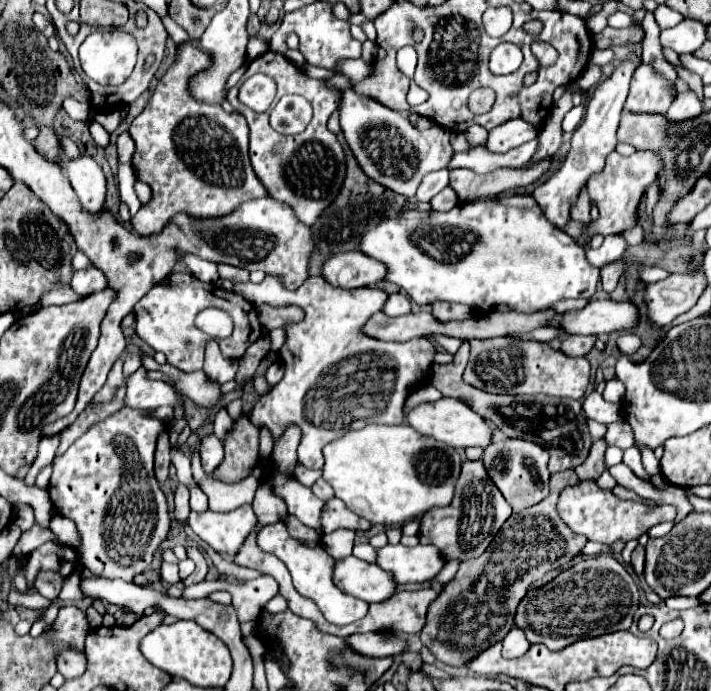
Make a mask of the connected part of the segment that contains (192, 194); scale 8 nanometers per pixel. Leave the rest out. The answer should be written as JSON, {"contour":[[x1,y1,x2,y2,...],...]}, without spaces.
{"contour":[[191,43,179,45,177,59,159,79,147,107,129,125,129,135,135,141,135,153,131,161,135,177,151,187,151,201,143,205,131,219,133,229,139,235,161,231,161,227,165,227,165,223,169,223,169,217,173,217,177,211,185,211,193,217,221,217,233,211,243,201,265,197,265,187,261,187,261,181,249,167,249,127,245,123,245,117,237,113,225,113,221,107,197,101,189,93,189,79,209,69,211,63,211,55,207,55,199,47]]}

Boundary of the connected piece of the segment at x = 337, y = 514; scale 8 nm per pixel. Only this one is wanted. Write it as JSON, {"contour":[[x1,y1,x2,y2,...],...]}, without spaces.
{"contour":[[329,499,321,513,321,531,333,533,335,529,361,529,367,531,371,525,349,511,339,499]]}

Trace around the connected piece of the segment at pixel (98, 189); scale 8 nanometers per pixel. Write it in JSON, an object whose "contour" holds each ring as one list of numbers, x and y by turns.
{"contour":[[59,155,57,165,67,173,79,201,85,203,89,211,97,211,97,207,105,205,105,175,89,155,81,155,77,159]]}

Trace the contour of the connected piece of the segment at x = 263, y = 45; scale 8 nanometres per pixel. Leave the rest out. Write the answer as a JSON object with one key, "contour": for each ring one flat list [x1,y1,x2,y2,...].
{"contour":[[251,37,249,39,249,45,247,45,247,59,257,59,259,55,263,55,265,51,269,49,267,41,265,39,259,39,259,37]]}

